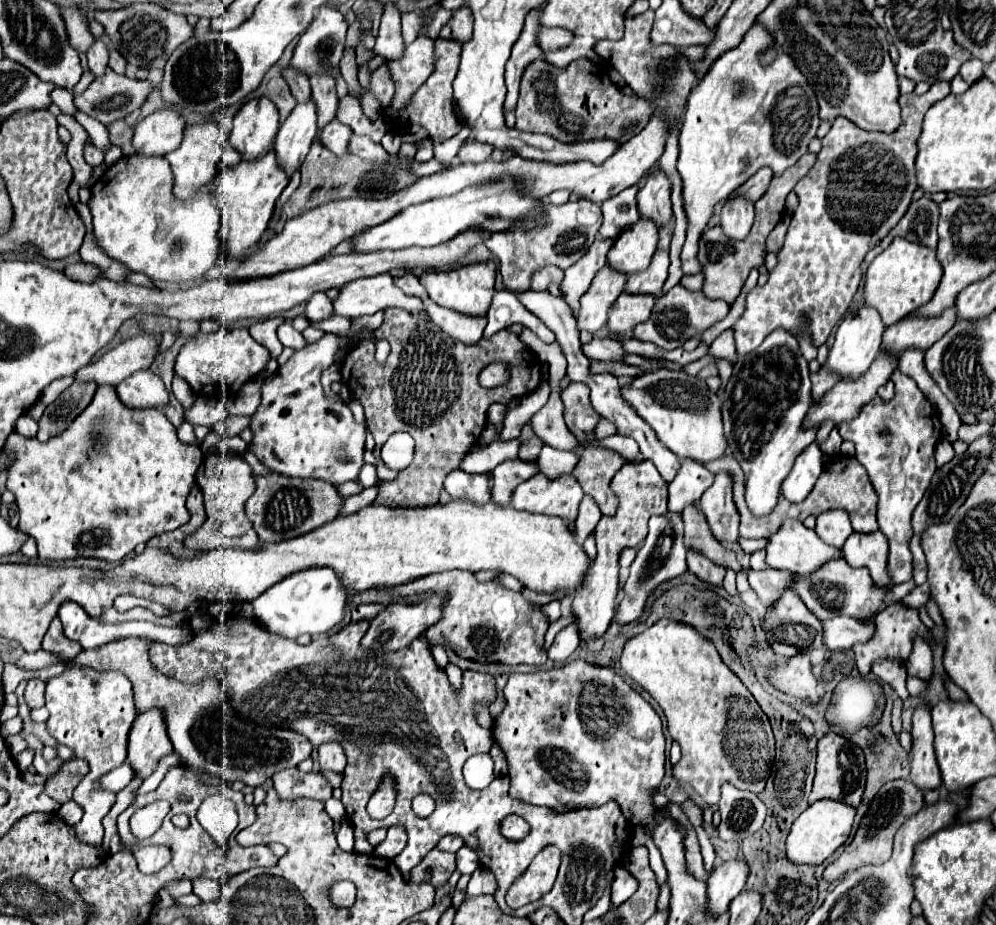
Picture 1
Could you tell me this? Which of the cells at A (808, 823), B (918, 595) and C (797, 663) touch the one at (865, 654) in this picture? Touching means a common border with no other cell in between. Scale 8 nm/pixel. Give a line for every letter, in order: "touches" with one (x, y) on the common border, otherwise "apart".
A: apart
B: touches (907, 607)
C: apart

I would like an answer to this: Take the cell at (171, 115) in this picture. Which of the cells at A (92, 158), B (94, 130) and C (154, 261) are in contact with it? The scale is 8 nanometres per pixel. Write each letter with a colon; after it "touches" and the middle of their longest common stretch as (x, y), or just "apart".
A: apart
B: apart
C: touches (149, 156)

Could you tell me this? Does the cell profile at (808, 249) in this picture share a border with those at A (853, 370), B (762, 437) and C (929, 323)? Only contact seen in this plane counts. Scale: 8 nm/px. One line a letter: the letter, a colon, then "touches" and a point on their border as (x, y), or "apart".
A: touches (845, 315)
B: touches (768, 335)
C: apart

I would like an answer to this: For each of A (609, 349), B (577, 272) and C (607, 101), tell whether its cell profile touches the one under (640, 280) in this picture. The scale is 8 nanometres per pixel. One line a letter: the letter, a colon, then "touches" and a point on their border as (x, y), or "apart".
A: apart
B: apart
C: apart

